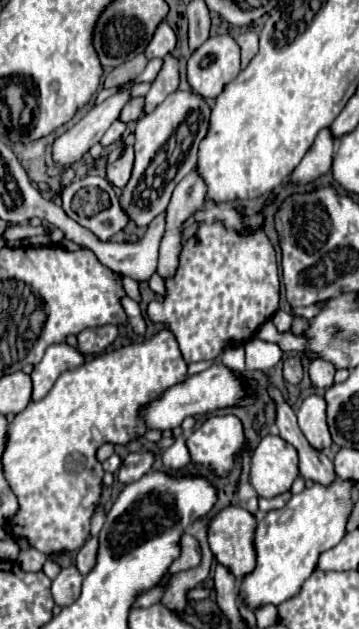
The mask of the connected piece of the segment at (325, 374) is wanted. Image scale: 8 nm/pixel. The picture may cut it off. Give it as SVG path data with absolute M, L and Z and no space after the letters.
M314 359L310 363L310 379L316 387L324 387L324 389L332 387L334 385L334 371L336 371L334 365L324 359Z

